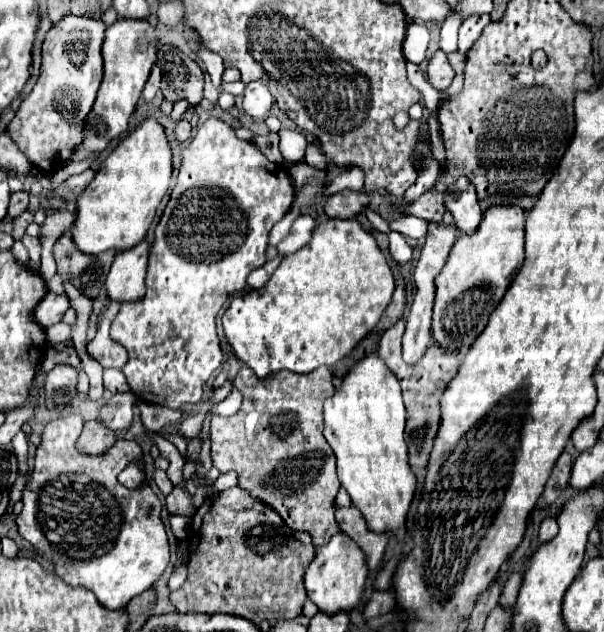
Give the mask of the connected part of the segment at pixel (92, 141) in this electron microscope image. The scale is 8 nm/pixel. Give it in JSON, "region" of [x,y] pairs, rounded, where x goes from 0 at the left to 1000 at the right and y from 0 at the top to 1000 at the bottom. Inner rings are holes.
{"region":[[[195,32],[192,38],[179,41],[175,63],[169,73],[169,92],[172,92],[172,123],[159,152],[159,161],[142,184],[139,199],[139,222],[123,237],[116,253],[142,253],[152,244],[166,244],[179,234],[179,228],[195,218],[209,203],[212,190],[225,171],[225,161],[235,149],[235,139],[245,127],[248,108],[258,98],[258,54],[255,44],[242,32]]]}

